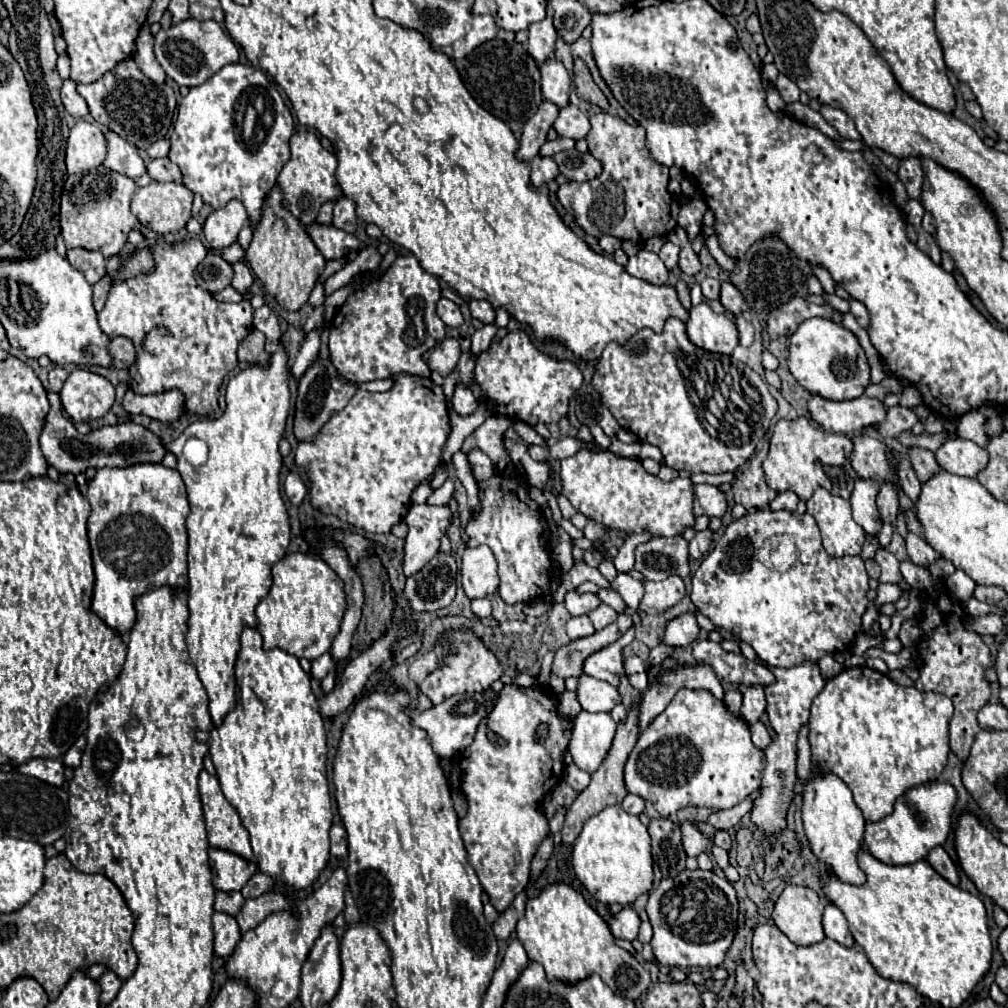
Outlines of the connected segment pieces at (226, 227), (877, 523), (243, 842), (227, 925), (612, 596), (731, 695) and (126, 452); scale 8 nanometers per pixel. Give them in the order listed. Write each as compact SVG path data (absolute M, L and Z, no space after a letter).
M231 200L225 208L215 210L203 226L203 234L209 248L227 248L237 240L239 230L247 224L245 206L239 200Z
M857 478L855 490L851 494L851 508L853 508L853 520L863 526L863 530L871 536L877 536L883 528L883 522L879 518L875 498L879 492L877 480L861 480Z
M201 770L199 794L203 802L203 812L205 812L209 844L213 848L235 852L247 860L255 860L245 826L241 824L237 810L225 800L217 776L211 776L205 770Z
M215 912L213 926L215 926L215 954L227 958L241 940L239 924L233 916L223 914L223 912Z
M607 588L607 590L599 590L599 592L597 592L597 596L599 596L599 600L601 600L601 602L605 602L607 606L615 608L617 612L623 612L625 602L621 600L621 596L619 596L615 590L611 590L611 588Z
M731 690L724 694L724 703L733 716L740 717L740 707L742 706L742 694L739 690Z
M49 392L49 402L55 404L49 410L43 434L41 434L41 450L51 466L55 466L61 474L71 472L79 474L91 468L127 468L133 464L161 464L161 460L167 454L165 444L157 434L143 428L135 422L123 422L117 426L101 426L93 428L89 434L79 434L71 420L61 412L59 396L55 392Z

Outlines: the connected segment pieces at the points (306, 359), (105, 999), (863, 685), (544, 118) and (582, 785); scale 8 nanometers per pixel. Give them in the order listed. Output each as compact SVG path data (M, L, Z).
M321 330L319 332L309 332L305 336L305 342L303 342L303 346L301 346L299 354L297 354L297 360L295 360L293 368L291 368L291 374L293 374L295 380L299 380L305 374L305 370L309 368L309 364L317 358L317 352L319 352L319 346L321 346L319 338L321 338Z
M105 970L103 976L101 976L97 982L99 982L99 986L101 986L101 1002L103 1002L103 1004L109 1004L109 1002L117 996L117 992L119 992L119 988L121 988L121 980L117 978L115 972Z
M867 666L845 668L841 674L827 680L825 688L813 700L809 718L811 760L813 764L821 764L827 772L835 772L851 788L855 804L861 808L865 820L877 822L893 812L895 800L907 788L937 780L941 776L949 754L947 724L951 716L953 704L943 694L901 686Z
M543 102L537 110L537 114L525 122L523 126L523 134L521 134L521 140L519 140L519 148L515 152L515 156L519 160L525 160L525 162L531 162L533 156L537 156L539 148L543 146L543 142L547 140L547 132L549 128L553 126L553 120L557 118L557 112L559 108L551 102Z
M575 764L567 766L567 770L565 770L565 782L567 782L575 792L585 790L585 788L589 786L589 780L591 780L591 776L589 776L587 772L579 770Z

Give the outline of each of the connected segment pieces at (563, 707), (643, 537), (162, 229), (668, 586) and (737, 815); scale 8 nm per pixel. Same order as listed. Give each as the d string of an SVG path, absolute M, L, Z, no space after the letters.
M565 690L565 692L559 696L559 712L561 712L563 716L569 716L569 718L573 718L573 716L577 716L577 714L581 712L581 704L579 704L579 700L577 700L577 692Z
M649 532L631 535L619 549L617 556L613 559L613 563L619 572L628 573L631 567L634 567L636 547L650 540L653 536Z
M151 182L139 188L131 200L131 212L157 234L173 234L191 218L193 192L179 182Z
M631 570L629 574L641 580L645 586L645 596L639 604L639 610L647 614L663 614L667 608L679 604L681 598L685 596L685 584L683 584L683 578L679 576L669 576L661 582L651 582L651 580L645 580L645 576L641 576L637 570Z
M749 796L747 800L743 800L743 802L741 802L739 806L735 806L735 808L713 812L713 814L707 818L707 822L709 822L715 830L719 830L719 828L729 830L729 828L733 828L733 826L741 820L741 816L743 816L743 814L747 814L747 812L749 812L749 808L751 808L751 806L753 806L753 796Z

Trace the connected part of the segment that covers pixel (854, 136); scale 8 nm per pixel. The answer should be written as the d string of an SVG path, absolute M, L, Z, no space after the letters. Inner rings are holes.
M821 106L821 116L843 136L843 138L849 138L849 140L861 140L853 120L843 112L843 110L837 110L837 108L831 108L831 106Z

